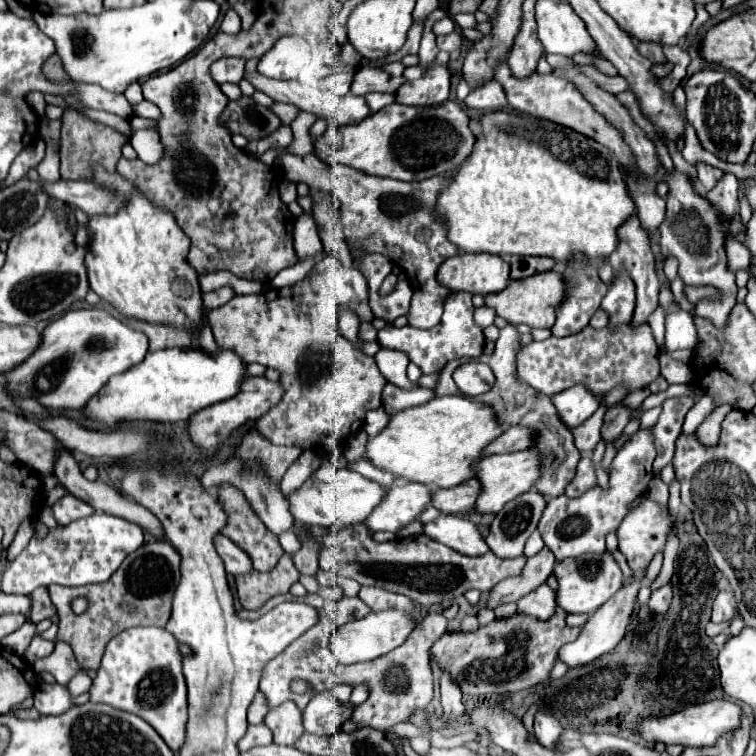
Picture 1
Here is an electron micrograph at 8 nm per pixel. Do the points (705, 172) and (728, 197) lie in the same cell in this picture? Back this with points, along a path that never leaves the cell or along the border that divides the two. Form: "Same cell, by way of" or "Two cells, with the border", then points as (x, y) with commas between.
Two cells, with the border (705, 195), (709, 191), (711, 191), (711, 189), (714, 189), (715, 185), (726, 174)

